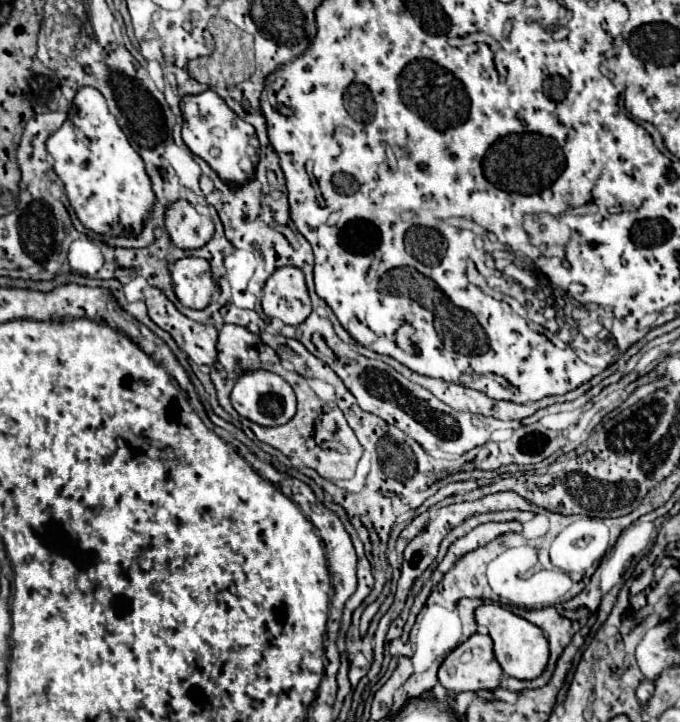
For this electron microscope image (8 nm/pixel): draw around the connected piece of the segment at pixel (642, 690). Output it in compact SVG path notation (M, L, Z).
M645 679L645 681L637 687L637 699L645 705L645 703L647 703L647 699L653 695L653 691L655 691L653 681L651 681L651 679Z

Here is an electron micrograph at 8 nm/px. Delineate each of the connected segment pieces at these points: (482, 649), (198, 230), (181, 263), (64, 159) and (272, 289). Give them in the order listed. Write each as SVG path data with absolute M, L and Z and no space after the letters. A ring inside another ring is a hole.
M475 633L471 635L465 643L461 643L459 647L455 647L447 659L441 663L437 679L439 683L447 689L447 693L463 693L463 691L495 691L497 687L501 687L501 677L503 677L503 669L499 667L495 655L493 655L493 647L491 647L491 637L483 635L483 633Z
M177 201L167 209L165 227L179 249L199 249L207 245L215 233L213 221L199 215L187 201Z
M199 257L179 259L173 269L173 283L177 299L189 309L205 309L215 295L215 279L211 265Z
M83 87L75 99L73 107L69 111L69 119L47 139L47 151L53 157L53 169L57 177L63 181L67 199L79 217L79 221L107 237L119 237L119 235L139 235L145 227L145 219L149 217L151 207L155 205L155 193L151 191L151 181L145 171L145 163L141 155L131 147L125 133L121 131L117 119L111 115L107 101L103 95L93 87Z
M279 267L265 283L263 287L263 311L267 317L277 317L281 319L285 325L299 325L303 323L309 313L311 313L311 299L305 287L305 279L303 279L303 271L299 271L297 267Z

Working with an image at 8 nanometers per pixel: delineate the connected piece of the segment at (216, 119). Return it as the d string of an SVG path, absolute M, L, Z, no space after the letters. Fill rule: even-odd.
M203 91L197 97L187 97L181 103L183 111L183 141L185 145L205 159L229 183L241 185L255 173L259 163L259 141L255 129L239 119L215 91Z

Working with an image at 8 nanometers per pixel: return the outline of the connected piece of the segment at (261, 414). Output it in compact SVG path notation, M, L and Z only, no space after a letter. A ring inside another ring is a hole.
M263 369L245 373L237 379L233 393L231 393L231 403L241 417L245 417L257 425L263 425L263 427L285 425L287 421L293 419L295 407L297 407L295 393L293 393L291 385L283 377L279 377L271 371L263 371Z

